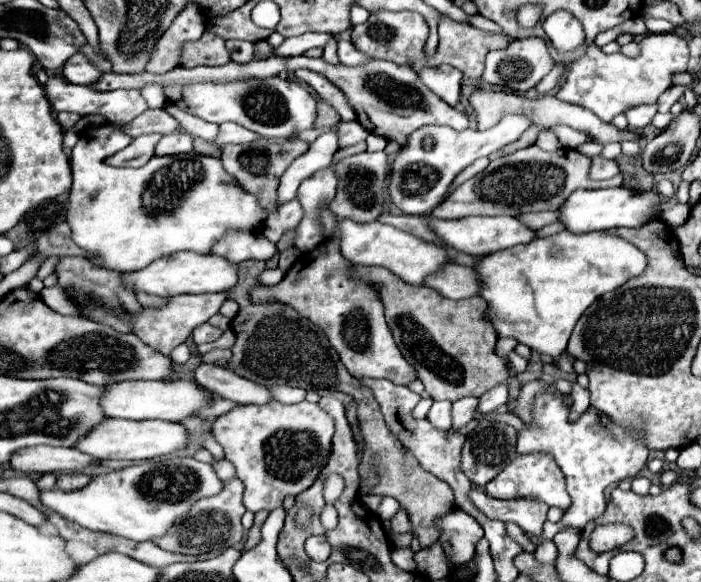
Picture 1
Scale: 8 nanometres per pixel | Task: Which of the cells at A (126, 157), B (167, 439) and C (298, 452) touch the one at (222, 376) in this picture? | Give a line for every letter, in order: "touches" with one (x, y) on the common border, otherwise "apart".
A: apart
B: apart
C: touches (253, 403)

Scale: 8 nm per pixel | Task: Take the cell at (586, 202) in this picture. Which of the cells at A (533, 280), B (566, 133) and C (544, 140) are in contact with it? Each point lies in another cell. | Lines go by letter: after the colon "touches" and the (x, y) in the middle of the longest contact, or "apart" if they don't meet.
A: touches (584, 233)
B: apart
C: apart

